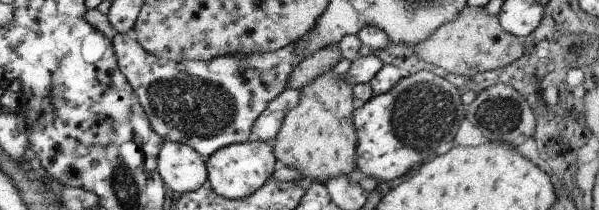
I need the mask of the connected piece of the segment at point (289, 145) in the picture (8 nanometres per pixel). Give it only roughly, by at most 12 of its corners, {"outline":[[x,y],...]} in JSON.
{"outline":[[352,87],[301,89],[273,155],[318,184],[361,176]]}

